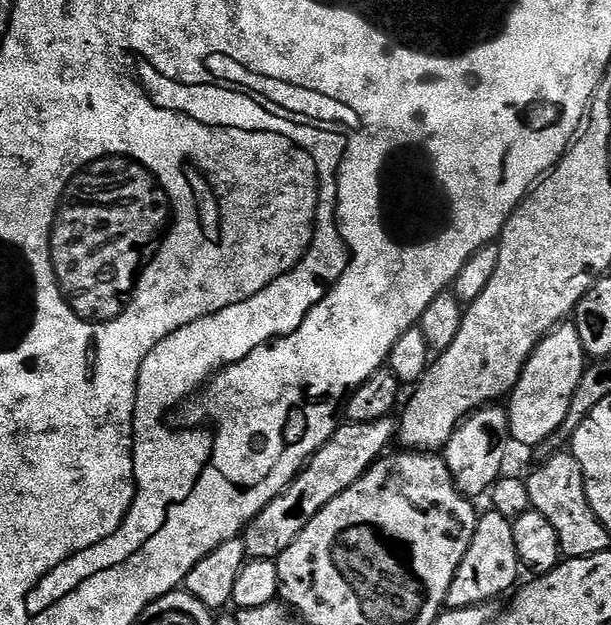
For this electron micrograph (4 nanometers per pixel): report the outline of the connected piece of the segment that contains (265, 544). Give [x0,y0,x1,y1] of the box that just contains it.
[243,416,398,561]

